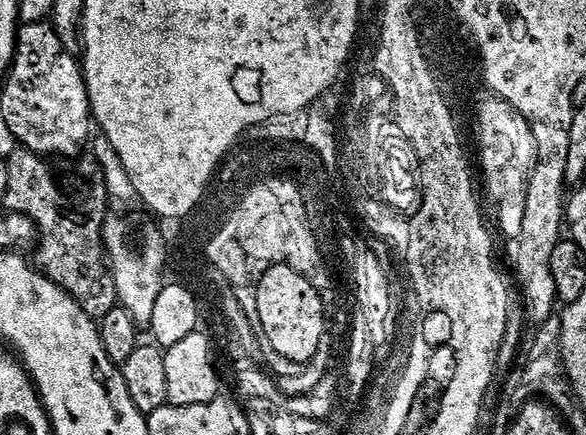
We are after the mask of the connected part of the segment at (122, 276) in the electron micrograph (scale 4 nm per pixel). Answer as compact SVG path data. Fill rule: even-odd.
M105 213L102 240L104 256L110 276L114 280L116 300L119 305L134 316L137 327L147 327L150 315L154 313L154 300L162 285L160 269L164 266L164 238L160 230L151 222L151 217L143 218L140 214Z

